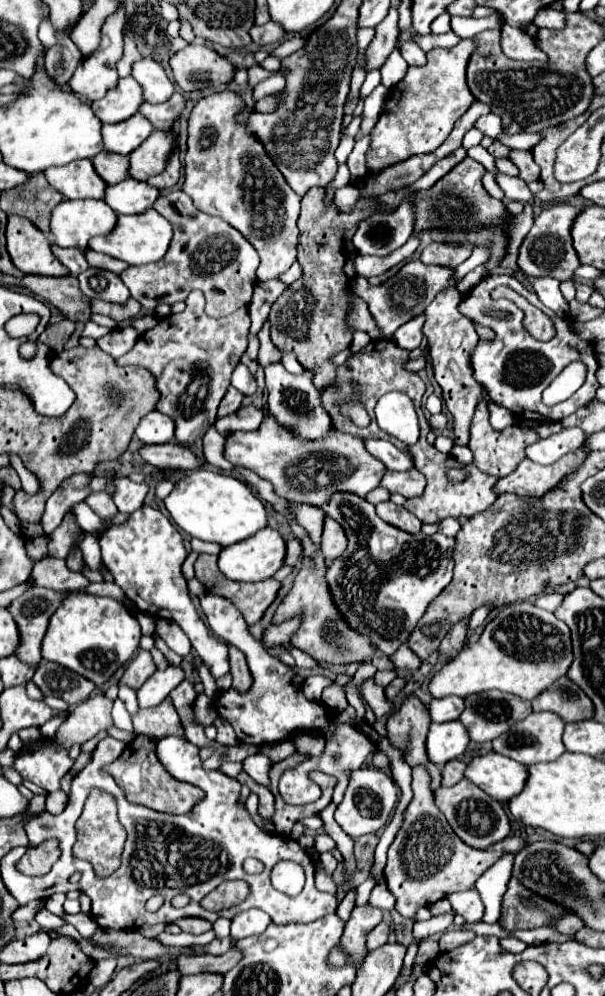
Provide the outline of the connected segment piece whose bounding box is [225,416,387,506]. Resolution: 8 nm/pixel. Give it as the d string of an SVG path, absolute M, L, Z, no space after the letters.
M265 416L263 424L253 432L233 432L225 444L225 458L231 464L241 464L269 480L277 496L297 498L297 502L313 502L313 506L329 502L329 494L335 494L337 490L367 496L379 486L387 472L387 468L367 452L361 438L335 430L323 440L301 442L301 438L289 434L283 426L277 426L269 416Z

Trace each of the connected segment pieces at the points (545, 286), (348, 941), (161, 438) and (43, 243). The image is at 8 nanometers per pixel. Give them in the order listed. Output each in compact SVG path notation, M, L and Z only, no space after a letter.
M525 276L525 280L531 284L531 288L537 292L539 300L553 308L557 314L569 314L569 304L565 302L561 290L559 290L559 282L555 278L533 278L533 276Z
M369 904L355 906L351 912L351 918L345 924L341 942L337 946L337 958L327 958L327 964L329 966L351 964L359 970L369 952L365 946L365 938L381 922L381 918L383 916L379 908L373 908Z
M149 412L135 430L135 436L145 444L167 444L175 440L175 422L163 412Z
M9 216L7 250L13 264L23 274L67 274L65 266L53 258L47 236L21 216Z

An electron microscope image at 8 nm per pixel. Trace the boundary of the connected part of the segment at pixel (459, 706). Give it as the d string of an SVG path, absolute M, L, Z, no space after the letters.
M445 696L445 698L435 698L431 700L431 710L429 716L433 722L451 722L459 720L461 712L465 710L465 698L461 696Z

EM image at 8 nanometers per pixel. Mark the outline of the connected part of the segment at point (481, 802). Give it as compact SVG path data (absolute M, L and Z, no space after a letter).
M463 778L461 782L457 782L451 788L439 788L435 790L435 802L439 806L439 810L447 816L453 832L467 844L479 850L489 848L491 844L507 838L509 834L509 818L501 806L501 802L495 802L489 794L485 794L483 790L479 790L479 786L475 786L473 782L469 782L467 778Z

